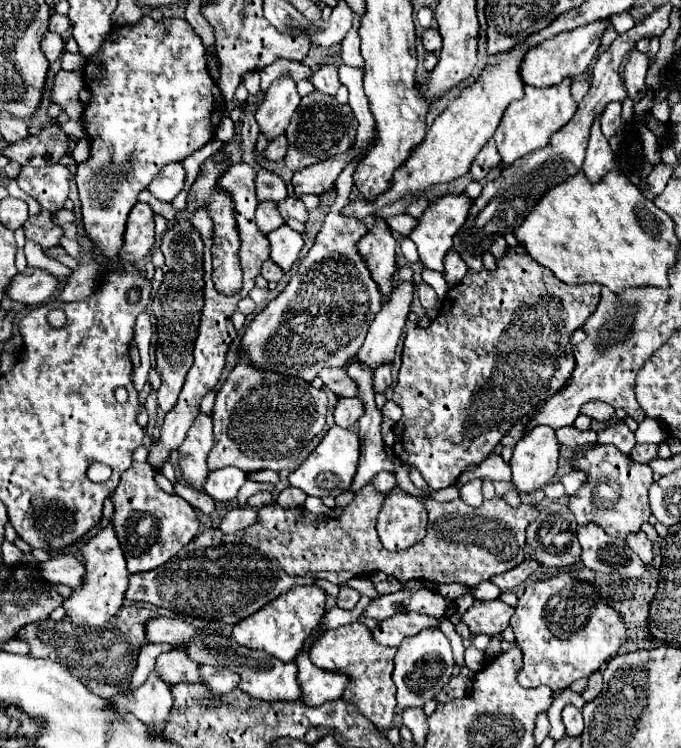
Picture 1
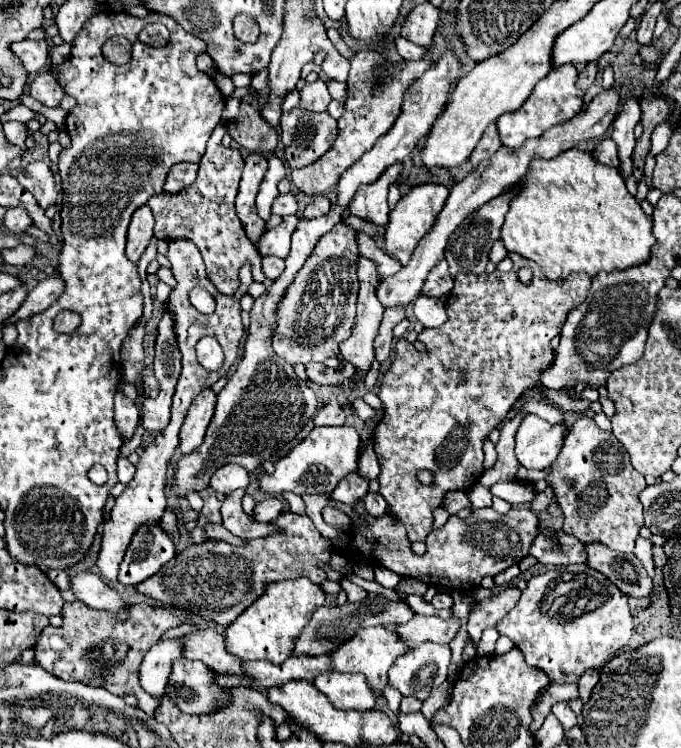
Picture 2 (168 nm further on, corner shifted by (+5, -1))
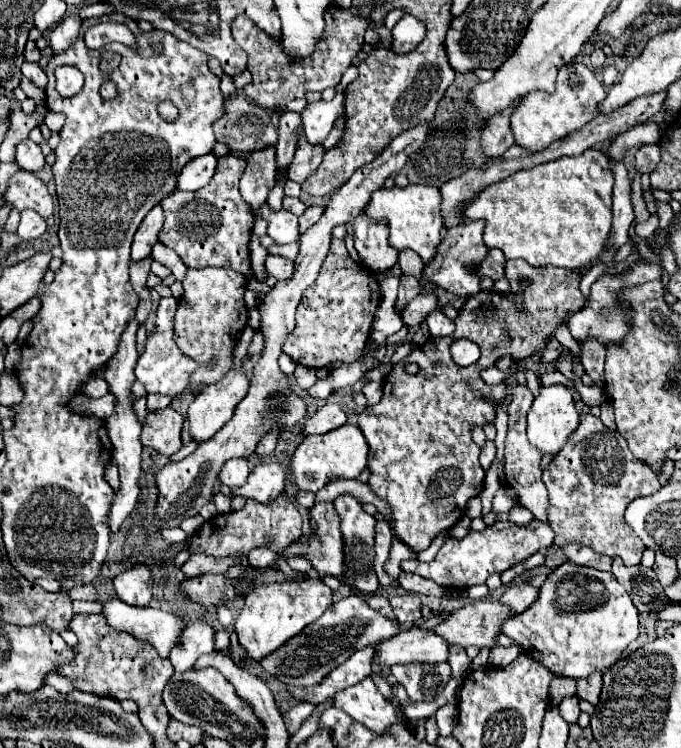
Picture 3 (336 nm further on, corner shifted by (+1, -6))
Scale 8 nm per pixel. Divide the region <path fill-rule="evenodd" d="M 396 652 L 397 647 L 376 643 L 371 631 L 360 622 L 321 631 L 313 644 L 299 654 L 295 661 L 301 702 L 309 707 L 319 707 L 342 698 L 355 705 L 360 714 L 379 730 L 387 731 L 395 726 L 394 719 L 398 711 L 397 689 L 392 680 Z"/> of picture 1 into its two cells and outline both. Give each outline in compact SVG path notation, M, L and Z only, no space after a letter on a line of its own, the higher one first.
M360 622L342 625L337 629L321 631L313 644L307 649L309 659L316 668L335 670L348 678L342 699L358 708L379 730L395 726L395 714L398 711L397 689L392 680L393 659L397 647L388 647L376 643L371 631Z
M305 650L297 656L297 681L302 693L301 702L309 707L319 707L326 702L342 698L348 678L335 670L316 668Z

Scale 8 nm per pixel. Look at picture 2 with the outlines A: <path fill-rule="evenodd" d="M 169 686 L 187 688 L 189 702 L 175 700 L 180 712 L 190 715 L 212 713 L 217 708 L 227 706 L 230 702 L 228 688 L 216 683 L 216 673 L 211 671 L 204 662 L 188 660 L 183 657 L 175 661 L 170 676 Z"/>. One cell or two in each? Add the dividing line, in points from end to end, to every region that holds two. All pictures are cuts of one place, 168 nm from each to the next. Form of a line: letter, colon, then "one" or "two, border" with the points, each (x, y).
A: one

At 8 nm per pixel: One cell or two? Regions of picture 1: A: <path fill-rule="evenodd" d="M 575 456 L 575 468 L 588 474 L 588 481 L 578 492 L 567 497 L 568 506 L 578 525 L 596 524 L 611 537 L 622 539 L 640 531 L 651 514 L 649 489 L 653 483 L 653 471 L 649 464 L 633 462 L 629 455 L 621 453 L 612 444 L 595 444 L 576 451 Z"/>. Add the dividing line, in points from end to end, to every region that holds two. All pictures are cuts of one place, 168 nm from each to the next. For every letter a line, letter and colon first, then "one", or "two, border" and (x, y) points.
A: one

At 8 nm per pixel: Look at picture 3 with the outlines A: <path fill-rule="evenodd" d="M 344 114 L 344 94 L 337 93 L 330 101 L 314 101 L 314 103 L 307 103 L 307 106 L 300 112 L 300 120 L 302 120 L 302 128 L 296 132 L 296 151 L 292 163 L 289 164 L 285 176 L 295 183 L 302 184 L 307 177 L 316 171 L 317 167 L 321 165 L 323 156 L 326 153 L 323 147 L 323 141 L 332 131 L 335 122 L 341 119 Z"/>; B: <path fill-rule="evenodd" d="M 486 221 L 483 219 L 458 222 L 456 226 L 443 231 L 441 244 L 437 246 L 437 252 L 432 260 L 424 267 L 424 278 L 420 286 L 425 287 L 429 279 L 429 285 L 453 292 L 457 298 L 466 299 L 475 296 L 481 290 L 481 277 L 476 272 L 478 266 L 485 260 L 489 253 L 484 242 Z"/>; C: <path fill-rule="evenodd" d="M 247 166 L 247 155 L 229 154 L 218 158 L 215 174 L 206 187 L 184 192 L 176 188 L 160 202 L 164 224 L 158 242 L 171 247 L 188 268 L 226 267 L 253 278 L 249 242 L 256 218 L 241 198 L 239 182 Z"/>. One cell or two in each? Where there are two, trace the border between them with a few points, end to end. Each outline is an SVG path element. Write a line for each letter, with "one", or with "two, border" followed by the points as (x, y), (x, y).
A: two, border (301, 128), (312, 143), (322, 144)
B: one
C: one

